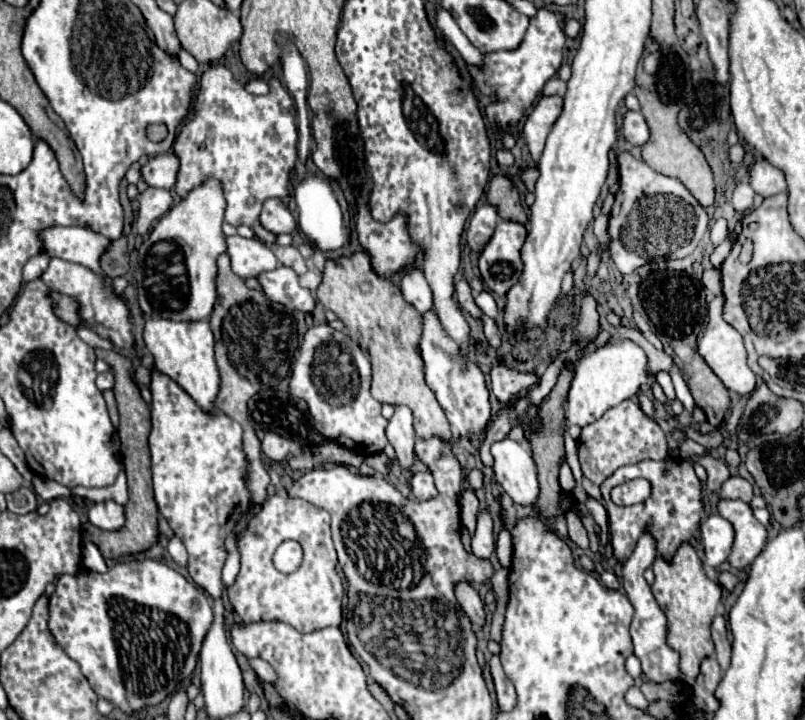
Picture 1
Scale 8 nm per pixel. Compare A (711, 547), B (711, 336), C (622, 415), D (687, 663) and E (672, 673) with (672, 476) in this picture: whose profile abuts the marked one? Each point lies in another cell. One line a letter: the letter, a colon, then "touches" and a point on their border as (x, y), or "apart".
A: touches (698, 527)
B: apart
C: touches (632, 464)
D: touches (674, 551)
E: touches (639, 537)

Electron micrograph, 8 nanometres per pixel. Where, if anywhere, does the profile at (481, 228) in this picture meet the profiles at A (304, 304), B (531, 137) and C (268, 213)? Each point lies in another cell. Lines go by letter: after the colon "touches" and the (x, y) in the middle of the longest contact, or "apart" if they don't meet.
A: apart
B: apart
C: apart

